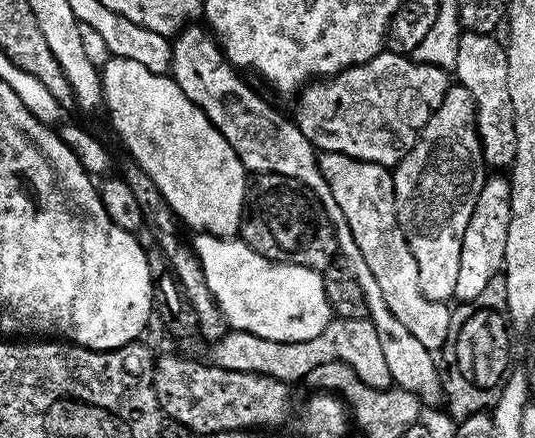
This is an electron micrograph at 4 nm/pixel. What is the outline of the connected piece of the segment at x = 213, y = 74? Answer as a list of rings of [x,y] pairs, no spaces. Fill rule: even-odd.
[[[188,26],[180,36],[175,38],[173,42],[173,61],[171,68],[171,76],[182,89],[182,93],[195,106],[207,115],[212,126],[219,131],[223,138],[233,147],[235,154],[238,155],[243,163],[245,170],[249,174],[255,175],[280,175],[284,179],[300,183],[305,190],[308,190],[319,203],[324,213],[330,219],[336,231],[336,241],[339,243],[339,254],[347,261],[347,268],[352,270],[355,278],[358,279],[359,287],[361,287],[363,294],[366,297],[369,320],[378,331],[378,339],[381,340],[382,351],[385,352],[386,363],[389,364],[390,375],[393,384],[407,393],[414,394],[420,399],[421,404],[425,407],[442,407],[444,403],[444,387],[441,382],[441,370],[435,356],[424,347],[414,335],[410,334],[397,317],[387,306],[386,299],[383,298],[382,287],[378,284],[378,279],[375,278],[374,273],[367,266],[366,259],[363,258],[362,251],[358,248],[358,241],[354,237],[353,231],[350,230],[349,220],[343,214],[342,207],[339,206],[338,201],[334,198],[334,193],[330,189],[329,183],[326,182],[325,176],[322,175],[320,167],[319,152],[313,147],[305,135],[302,134],[300,127],[297,124],[278,123],[274,118],[264,115],[263,111],[267,109],[267,103],[254,91],[246,82],[242,81],[238,76],[237,70],[228,64],[227,58],[221,46],[215,41],[215,38],[205,29],[200,29],[201,26]]]

